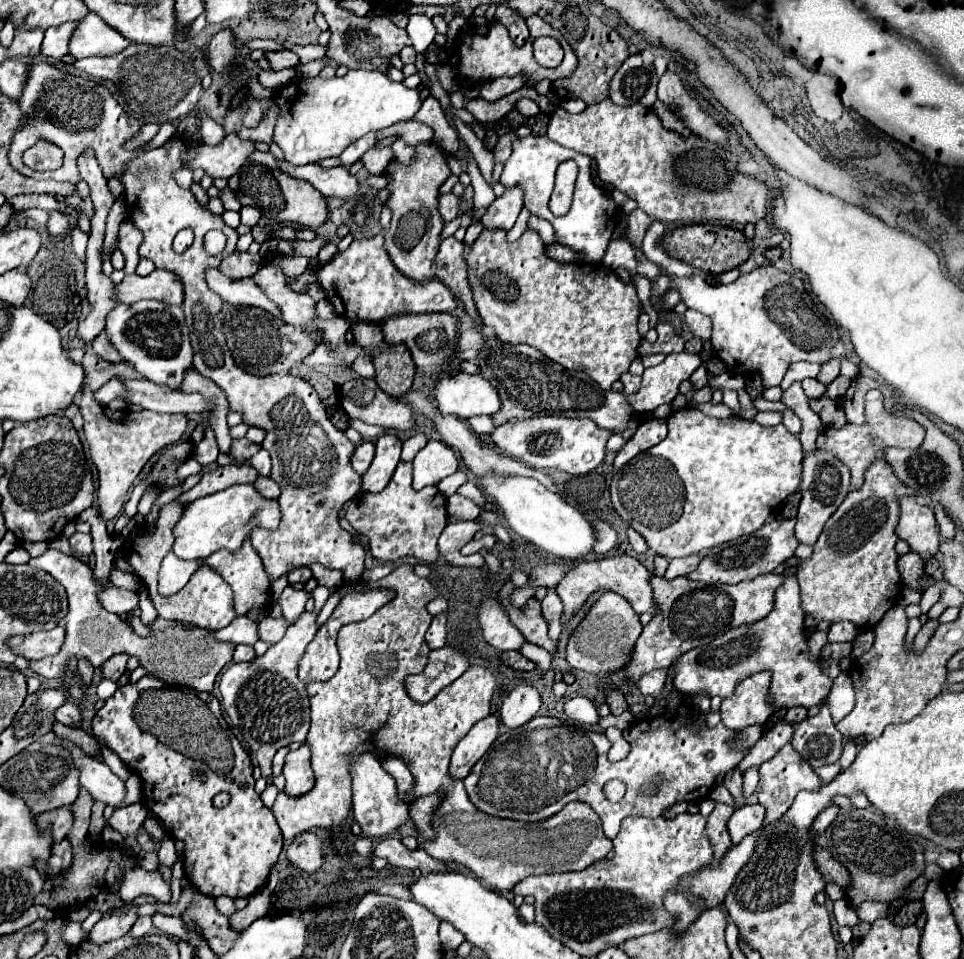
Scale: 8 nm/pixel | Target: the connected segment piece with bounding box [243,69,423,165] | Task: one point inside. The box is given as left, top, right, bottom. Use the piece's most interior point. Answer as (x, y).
(319, 118)

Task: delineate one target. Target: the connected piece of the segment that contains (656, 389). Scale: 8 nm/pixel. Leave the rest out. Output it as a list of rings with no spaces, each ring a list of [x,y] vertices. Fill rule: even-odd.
[[[681,351],[667,355],[663,363],[645,369],[643,385],[639,393],[629,397],[629,403],[637,413],[653,411],[663,403],[671,403],[679,393],[681,381],[689,379],[699,365],[701,357],[697,353]]]

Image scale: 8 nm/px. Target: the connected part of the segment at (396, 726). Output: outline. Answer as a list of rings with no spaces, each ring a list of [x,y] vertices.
[[[401,563],[393,573],[387,577],[372,582],[359,580],[357,583],[343,582],[339,587],[341,597],[360,586],[366,588],[389,588],[395,592],[395,597],[385,603],[381,609],[377,609],[369,619],[347,623],[339,629],[337,635],[337,647],[341,653],[341,667],[329,681],[317,681],[307,685],[309,701],[311,701],[311,729],[307,733],[305,745],[311,749],[311,767],[315,773],[315,787],[301,795],[291,797],[287,793],[279,793],[277,801],[273,805],[275,819],[283,831],[283,841],[291,843],[299,833],[317,829],[317,827],[337,827],[343,823],[343,819],[349,817],[349,801],[351,801],[351,763],[361,757],[363,753],[371,753],[381,759],[383,757],[397,757],[401,759],[411,775],[413,775],[413,789],[403,797],[403,801],[413,803],[417,799],[423,799],[427,795],[439,795],[441,801],[433,811],[433,839],[423,839],[421,849],[427,851],[431,857],[443,863],[457,863],[467,869],[471,869],[477,879],[485,881],[487,887],[493,887],[493,891],[503,893],[509,891],[521,877],[529,875],[543,875],[543,873],[561,873],[561,871],[581,871],[589,867],[591,863],[603,859],[611,851],[611,841],[603,835],[603,827],[599,821],[599,815],[581,801],[567,803],[559,813],[545,821],[537,823],[523,823],[515,819],[497,819],[487,813],[481,813],[467,797],[465,787],[459,779],[451,777],[449,773],[449,761],[455,745],[469,733],[469,729],[489,715],[489,703],[495,693],[497,679],[487,667],[473,665],[469,667],[459,679],[455,679],[451,685],[443,687],[435,699],[427,703],[417,703],[405,693],[405,679],[409,675],[417,675],[427,667],[429,659],[429,645],[425,641],[425,631],[429,623],[433,621],[433,615],[427,611],[427,605],[437,599],[449,599],[457,607],[465,601],[465,593],[451,591],[445,581],[437,579],[423,579],[415,575],[413,565]]]

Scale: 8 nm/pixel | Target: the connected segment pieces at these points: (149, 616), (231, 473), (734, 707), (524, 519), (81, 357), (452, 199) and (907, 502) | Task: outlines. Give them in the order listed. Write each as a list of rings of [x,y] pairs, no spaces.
[[[145,587],[139,589],[139,609],[141,609],[141,621],[143,621],[143,625],[151,625],[153,619],[157,619],[157,611],[155,611],[153,603],[149,601],[149,597],[147,597]]]
[[[227,465],[227,467],[219,467],[213,473],[203,475],[203,479],[187,493],[179,495],[177,501],[181,499],[183,503],[193,503],[199,497],[223,491],[231,485],[241,485],[241,483],[255,483],[255,479],[259,477],[259,471],[247,465]]]
[[[759,671],[741,681],[731,699],[721,703],[721,721],[727,729],[739,731],[749,725],[763,725],[775,711],[767,705],[769,693],[769,671]]]
[[[491,475],[481,477],[481,487],[487,495],[491,495],[499,511],[503,511],[507,525],[523,539],[531,541],[537,549],[545,551],[551,559],[559,561],[579,561],[593,553],[597,531],[593,521],[581,513],[577,507],[567,505],[557,493],[545,489],[539,481],[527,477],[509,477],[497,479]]]
[[[73,349],[71,353],[71,359],[79,361],[83,367],[85,367],[85,373],[87,373],[87,379],[85,379],[85,385],[89,385],[93,391],[97,391],[103,383],[107,383],[111,377],[115,375],[121,375],[123,379],[141,379],[143,375],[137,375],[137,371],[127,365],[125,361],[121,363],[105,363],[105,359],[97,357],[97,353],[93,353],[91,349]]]
[[[453,193],[449,195],[441,195],[441,201],[439,201],[439,213],[443,217],[443,221],[451,221],[459,215],[459,197],[455,197]]]
[[[901,497],[901,517],[897,525],[899,539],[905,539],[913,553],[921,555],[925,561],[939,555],[939,525],[935,521],[933,509],[917,503],[915,497]]]

